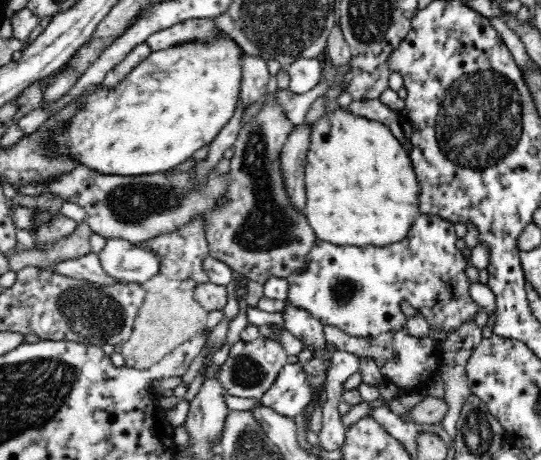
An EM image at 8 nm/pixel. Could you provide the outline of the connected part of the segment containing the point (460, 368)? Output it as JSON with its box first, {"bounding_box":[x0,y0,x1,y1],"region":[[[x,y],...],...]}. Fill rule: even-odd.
{"bounding_box":[436,320,483,442],"region":[[[475,320],[462,323],[451,334],[447,333],[447,338],[440,343],[439,347],[439,367],[436,375],[444,381],[444,389],[446,391],[444,400],[447,402],[448,407],[448,412],[441,424],[454,442],[455,435],[457,434],[457,421],[459,420],[459,416],[461,416],[466,397],[469,397],[469,394],[473,394],[468,384],[466,363],[471,357],[473,350],[483,341],[481,331],[481,326]]]}

